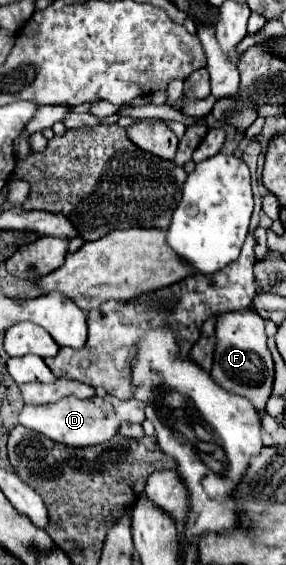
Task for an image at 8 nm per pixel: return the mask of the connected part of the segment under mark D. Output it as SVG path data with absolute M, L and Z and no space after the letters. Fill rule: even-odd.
M66 396L54 404L42 406L24 406L20 412L20 424L32 428L54 442L62 442L66 446L92 446L110 440L122 422L144 422L144 402L130 398L120 400L114 396L104 398L88 398L80 400L76 396Z

